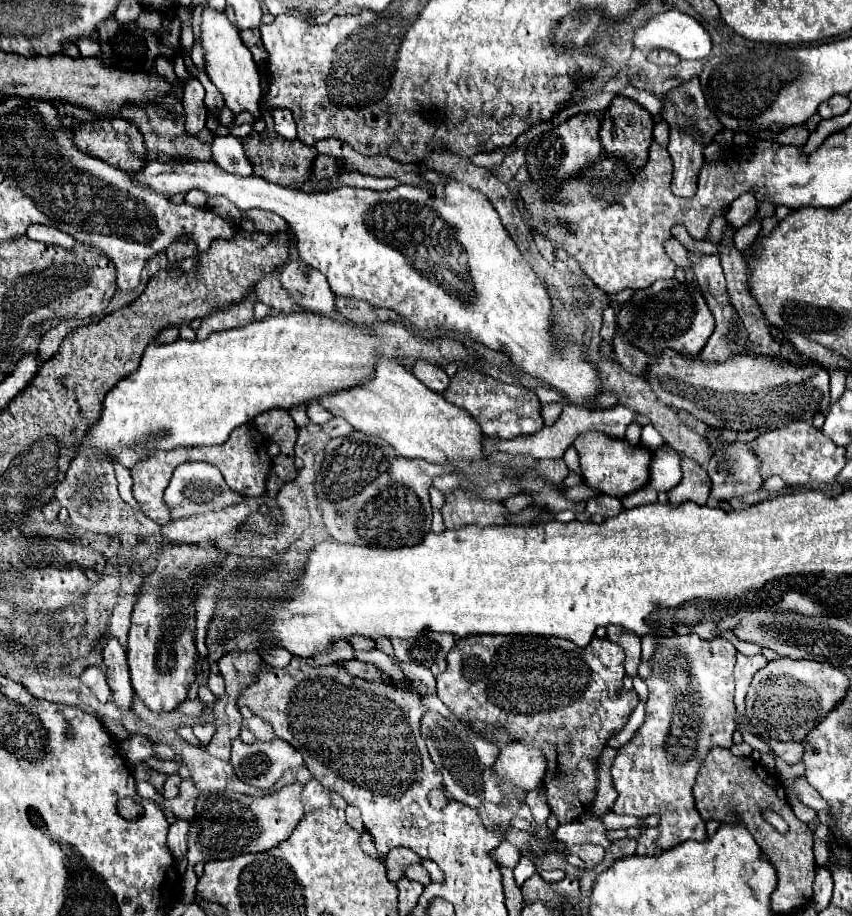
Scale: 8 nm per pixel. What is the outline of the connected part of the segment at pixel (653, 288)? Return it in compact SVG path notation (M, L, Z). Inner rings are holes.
M675 278L657 280L645 290L635 290L631 300L621 304L617 312L617 332L649 356L659 356L665 348L683 356L695 356L713 334L713 326L715 320L701 290L695 284L679 282Z

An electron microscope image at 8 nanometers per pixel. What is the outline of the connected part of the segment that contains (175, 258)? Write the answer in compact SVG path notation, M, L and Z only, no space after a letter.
M177 238L177 242L173 242L173 246L167 246L167 258L171 268L177 268L177 262L183 258L193 258L197 254L197 248L193 246L193 242L189 242L189 238Z

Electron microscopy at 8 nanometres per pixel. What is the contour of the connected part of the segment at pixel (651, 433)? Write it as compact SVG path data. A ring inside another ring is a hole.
M643 428L643 434L641 434L641 444L649 450L657 450L665 440L661 438L661 434L655 430L655 428Z

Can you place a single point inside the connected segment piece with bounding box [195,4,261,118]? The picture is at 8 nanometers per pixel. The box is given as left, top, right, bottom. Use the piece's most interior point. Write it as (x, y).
(228, 63)

